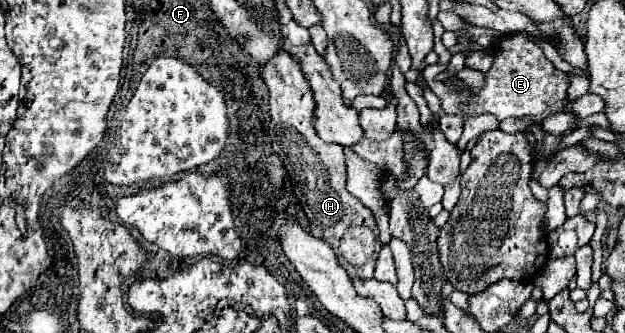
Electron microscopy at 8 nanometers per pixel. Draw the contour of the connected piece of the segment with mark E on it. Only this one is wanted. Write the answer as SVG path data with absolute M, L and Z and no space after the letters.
M510 33L502 37L502 45L494 49L494 65L486 73L486 87L476 95L474 101L466 101L462 105L464 115L492 113L500 121L506 117L532 117L534 123L540 123L548 113L558 111L562 107L562 99L566 97L568 77L564 71L556 69L540 45L528 39L524 33Z

